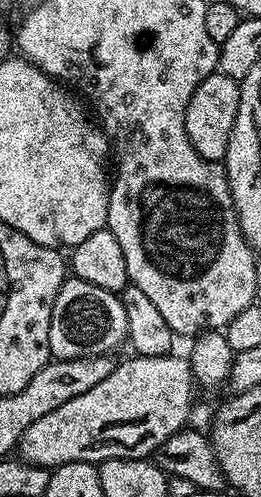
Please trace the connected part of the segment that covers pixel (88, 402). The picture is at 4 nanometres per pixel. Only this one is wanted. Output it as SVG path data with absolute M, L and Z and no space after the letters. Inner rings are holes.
M169 354L166 356L138 356L133 355L132 360L124 360L113 367L110 378L102 378L102 382L98 382L98 386L86 390L86 394L78 394L78 398L70 398L70 402L65 402L63 406L58 406L58 410L50 410L50 414L46 414L46 418L38 418L38 422L28 426L18 445L19 459L37 464L49 470L55 470L70 462L86 462L87 464L95 464L99 466L103 460L113 460L114 458L122 458L123 460L142 460L151 457L159 452L160 448L166 442L166 438L170 438L174 433L180 432L189 423L188 415L192 412L192 388L194 389L194 377L192 375L192 367L188 365L187 359L183 355Z

